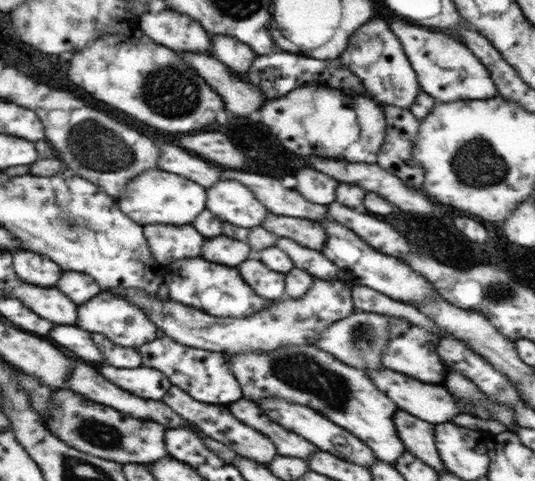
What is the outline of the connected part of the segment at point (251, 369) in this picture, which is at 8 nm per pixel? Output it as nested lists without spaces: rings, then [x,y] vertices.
[[[287,345],[268,353],[224,354],[229,357],[227,361],[233,359],[231,369],[236,379],[241,381],[241,387],[245,387],[245,399],[259,401],[263,397],[285,397],[293,403],[313,407],[315,411],[321,411],[321,415],[329,415],[328,418],[333,419],[333,423],[340,424],[342,428],[356,435],[357,439],[369,443],[368,446],[373,447],[372,451],[377,451],[376,459],[390,465],[397,463],[406,451],[407,447],[395,430],[396,423],[393,421],[393,415],[400,408],[393,405],[392,400],[376,388],[375,381],[365,371],[337,360],[331,353],[314,345]]]

